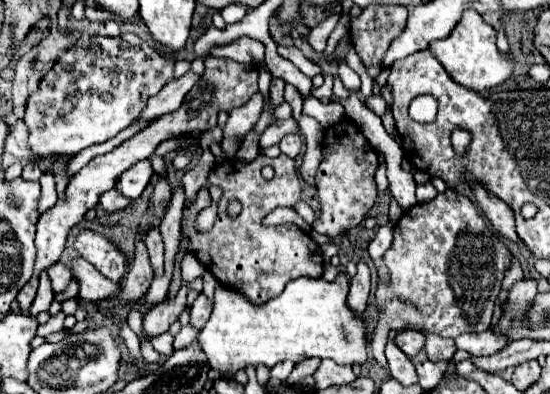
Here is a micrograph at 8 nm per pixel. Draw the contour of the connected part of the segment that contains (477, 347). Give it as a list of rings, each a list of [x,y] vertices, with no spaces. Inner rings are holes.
[[[487,329],[485,333],[473,333],[473,335],[457,337],[455,347],[461,351],[467,351],[471,355],[493,355],[505,347],[505,341],[501,337],[495,337],[493,331]]]

